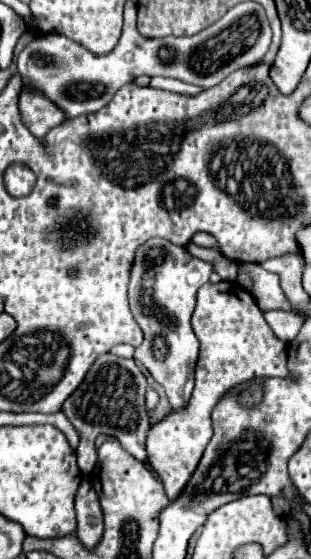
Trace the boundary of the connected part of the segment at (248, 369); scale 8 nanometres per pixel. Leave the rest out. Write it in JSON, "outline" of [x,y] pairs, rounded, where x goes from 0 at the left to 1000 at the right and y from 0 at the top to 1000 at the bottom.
{"outline":[[[666,504],[640,517],[633,549],[621,560],[621,592],[646,610],[621,707],[588,732],[550,732],[518,753],[492,757],[466,789],[479,832],[518,857],[543,893],[576,886],[576,875],[588,875],[640,828],[685,778],[678,735],[704,714],[756,689],[807,678],[916,674],[916,664],[929,664],[910,610],[884,603],[846,571],[846,558],[807,524],[781,521],[752,504]]]}

